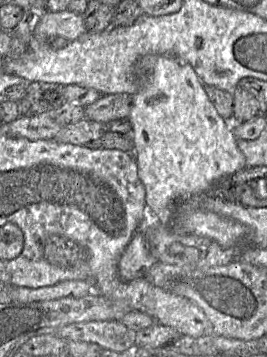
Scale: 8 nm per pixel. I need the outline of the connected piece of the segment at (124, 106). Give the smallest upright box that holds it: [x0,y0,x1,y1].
[85,94,132,123]

